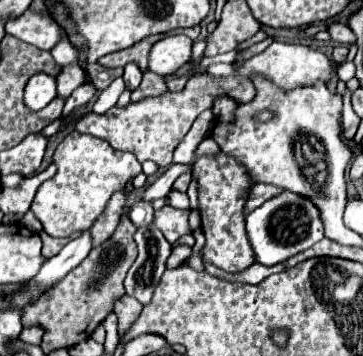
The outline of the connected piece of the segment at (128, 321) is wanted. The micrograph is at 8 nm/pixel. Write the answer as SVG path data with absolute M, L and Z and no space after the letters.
M124 296L124 298L116 300L114 312L116 312L116 316L118 316L118 332L120 332L120 336L122 336L122 334L132 326L132 322L140 316L142 308L144 308L144 306L142 306L138 300L130 298L130 296Z

